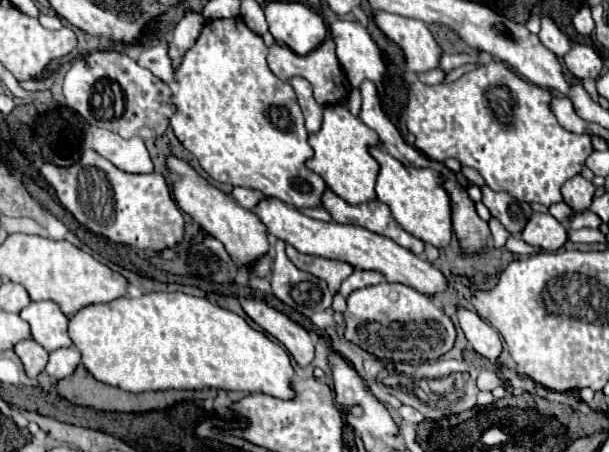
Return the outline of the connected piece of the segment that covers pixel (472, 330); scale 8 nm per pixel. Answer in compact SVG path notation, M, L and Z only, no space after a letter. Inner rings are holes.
M456 307L456 315L458 315L458 323L468 339L468 343L486 359L496 361L502 353L502 341L498 331L488 325L486 321L482 321L474 311L464 309L464 307Z

